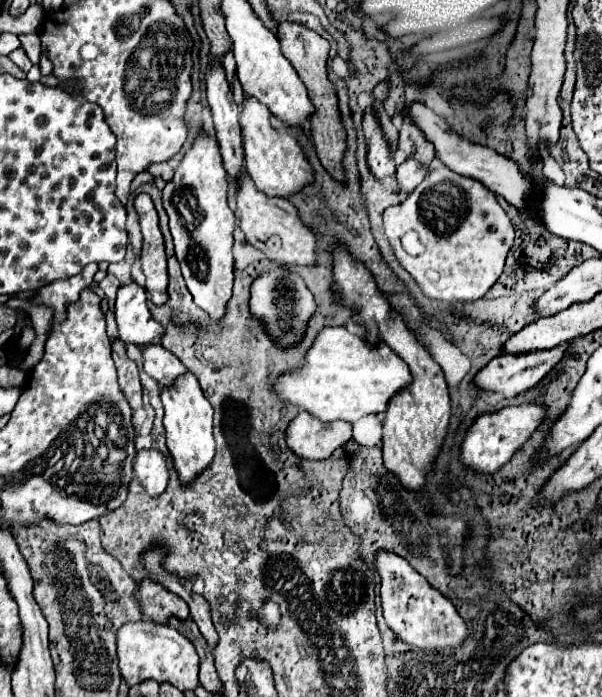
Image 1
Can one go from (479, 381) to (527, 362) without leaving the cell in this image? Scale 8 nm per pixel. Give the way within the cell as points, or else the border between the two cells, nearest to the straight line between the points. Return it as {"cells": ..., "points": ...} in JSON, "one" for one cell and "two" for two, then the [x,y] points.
{"cells":"one","points":[[503,374]]}

